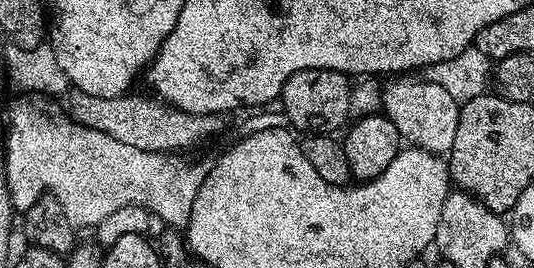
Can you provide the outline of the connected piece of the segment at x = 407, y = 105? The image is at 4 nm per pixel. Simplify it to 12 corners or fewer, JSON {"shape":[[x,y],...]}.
{"shape":[[403,76],[381,110],[416,150],[450,155],[460,103],[441,84]]}

